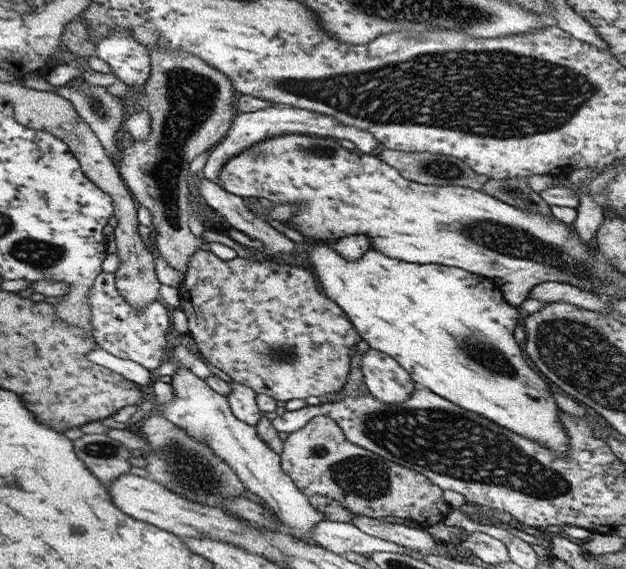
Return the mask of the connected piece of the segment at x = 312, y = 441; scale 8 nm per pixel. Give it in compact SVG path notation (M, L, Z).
M315 416L303 428L290 433L283 442L280 458L282 472L292 478L303 495L336 499L354 515L398 516L429 527L444 521L452 510L444 501L443 490L427 476L352 443L328 416Z

